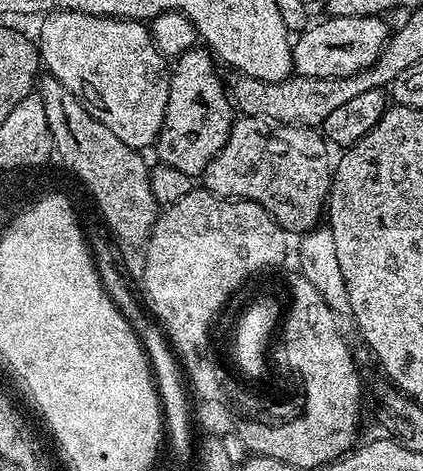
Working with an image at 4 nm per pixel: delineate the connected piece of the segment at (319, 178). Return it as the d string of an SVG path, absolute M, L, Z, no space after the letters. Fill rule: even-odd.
M240 117L232 125L231 135L219 155L207 165L206 189L219 198L261 204L261 208L269 211L274 216L275 223L282 226L284 231L302 236L320 225L319 217L322 214L324 217L325 207L329 202L333 181L333 158L327 155L326 145L328 146L328 143L322 133L305 126L286 126L280 122L268 122L265 118Z

